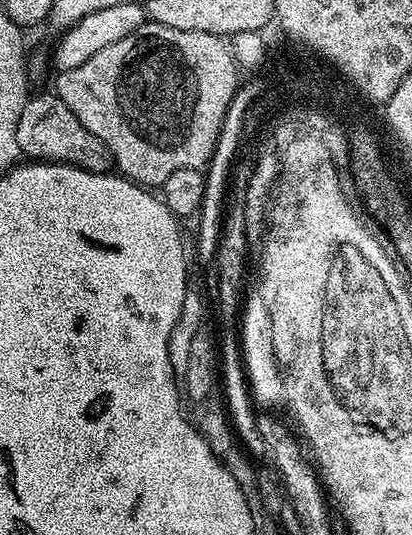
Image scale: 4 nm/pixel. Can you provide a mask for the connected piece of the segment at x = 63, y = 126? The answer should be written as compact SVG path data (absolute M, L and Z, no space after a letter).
M33 93L28 103L22 108L22 116L18 116L18 128L16 139L21 155L28 160L42 162L69 162L71 166L77 166L90 172L105 173L113 165L111 156L108 155L106 144L98 140L82 124L78 124L78 116L62 104L62 100L55 93Z

